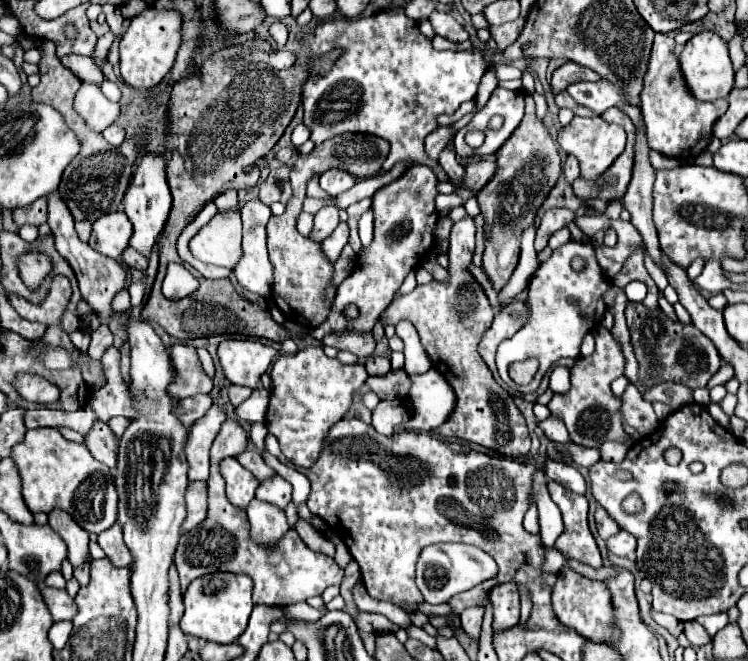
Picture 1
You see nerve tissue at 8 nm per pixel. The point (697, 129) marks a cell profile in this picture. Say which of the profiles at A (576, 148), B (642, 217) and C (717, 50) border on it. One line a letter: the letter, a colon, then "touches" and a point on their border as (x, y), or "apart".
A: apart
B: touches (647, 138)
C: touches (688, 88)

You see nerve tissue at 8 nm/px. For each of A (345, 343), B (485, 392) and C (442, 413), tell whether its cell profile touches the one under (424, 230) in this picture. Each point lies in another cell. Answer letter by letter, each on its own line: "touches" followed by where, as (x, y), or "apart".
A: touches (345, 331)
B: touches (386, 308)
C: apart

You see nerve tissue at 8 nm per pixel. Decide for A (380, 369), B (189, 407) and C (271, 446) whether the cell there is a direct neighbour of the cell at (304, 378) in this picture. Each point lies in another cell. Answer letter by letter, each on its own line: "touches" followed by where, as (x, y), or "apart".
A: touches (366, 368)
B: apart
C: touches (280, 448)

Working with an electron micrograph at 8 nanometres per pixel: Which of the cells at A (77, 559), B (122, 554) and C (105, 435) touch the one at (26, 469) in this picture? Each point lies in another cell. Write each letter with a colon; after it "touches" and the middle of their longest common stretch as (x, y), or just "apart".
A: touches (72, 518)
B: touches (106, 529)
C: touches (97, 459)

